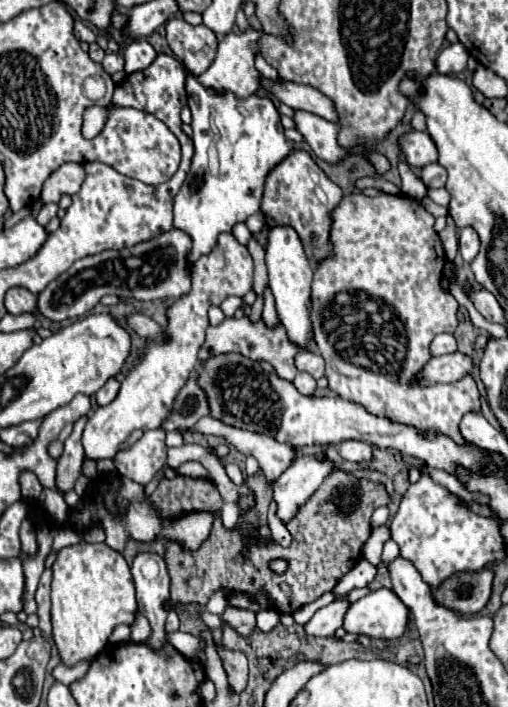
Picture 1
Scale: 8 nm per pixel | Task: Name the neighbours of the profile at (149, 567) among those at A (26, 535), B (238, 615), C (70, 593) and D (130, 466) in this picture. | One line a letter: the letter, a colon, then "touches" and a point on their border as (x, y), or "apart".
A: apart
B: apart
C: touches (134, 587)
D: apart

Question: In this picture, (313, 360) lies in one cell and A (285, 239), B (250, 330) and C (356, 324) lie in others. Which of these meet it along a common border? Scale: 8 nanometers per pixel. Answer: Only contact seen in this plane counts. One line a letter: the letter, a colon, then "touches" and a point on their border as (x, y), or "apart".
A: touches (308, 350)
B: touches (294, 362)
C: touches (323, 360)

